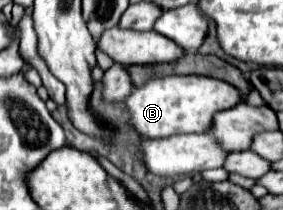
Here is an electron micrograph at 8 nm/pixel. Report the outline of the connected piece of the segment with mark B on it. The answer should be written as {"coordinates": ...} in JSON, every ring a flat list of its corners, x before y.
{"coordinates":[[163,76,147,80,143,86,133,88,125,100,131,128,145,138,165,138,173,134,207,132,211,118,219,110,227,110,239,102,239,90,227,82,199,76]]}

